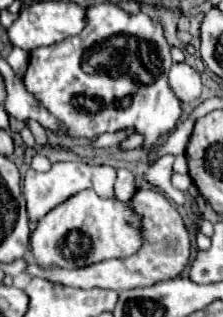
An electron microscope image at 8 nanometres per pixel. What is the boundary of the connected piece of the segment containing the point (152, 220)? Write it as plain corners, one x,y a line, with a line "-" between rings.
137,190
135,196
131,198
133,210
141,216
141,238
143,246
133,254
127,256
125,260
103,260
85,268
41,268
37,262
27,262
25,272
29,276
39,276
47,278
53,284
61,286
73,286
73,288
109,288
115,292
139,288
139,286
153,286
161,280
177,278
187,260
189,260
189,234
183,224
181,214
177,208
159,192
159,190

